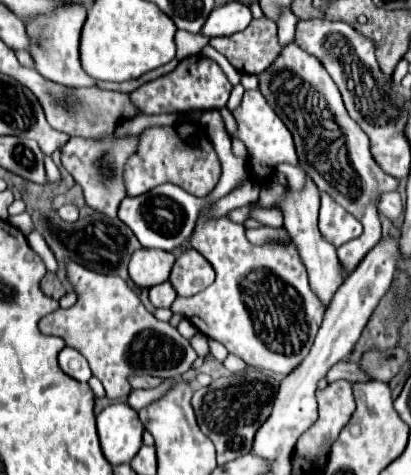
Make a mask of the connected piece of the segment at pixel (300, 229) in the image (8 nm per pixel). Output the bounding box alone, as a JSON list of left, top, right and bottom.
[281,178,343,304]

